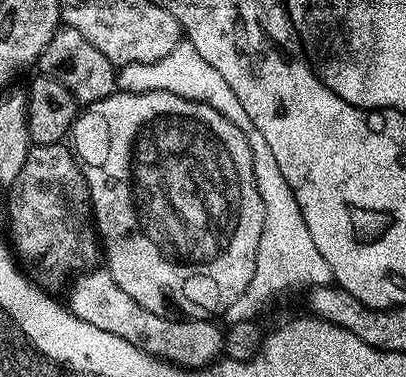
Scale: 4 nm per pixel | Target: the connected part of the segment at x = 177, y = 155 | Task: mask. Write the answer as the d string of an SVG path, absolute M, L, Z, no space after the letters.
M115 91L111 96L102 98L98 102L87 105L77 115L72 124L70 133L70 147L76 163L80 166L80 172L88 184L88 193L92 199L92 219L98 233L99 243L102 245L102 256L108 259L106 271L112 275L114 282L151 312L167 313L168 303L173 300L176 304L193 304L201 308L201 313L212 314L216 312L223 314L227 308L234 306L238 298L250 286L250 278L256 273L256 255L258 254L258 238L262 238L262 222L264 221L264 207L262 206L262 194L258 194L258 186L254 178L254 162L250 142L244 136L244 131L230 118L226 118L218 110L210 105L203 104L197 100L187 100L178 94L169 92L133 92Z

